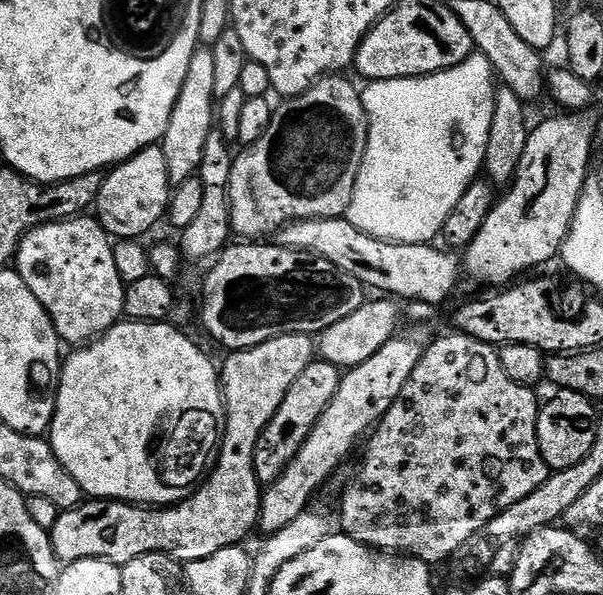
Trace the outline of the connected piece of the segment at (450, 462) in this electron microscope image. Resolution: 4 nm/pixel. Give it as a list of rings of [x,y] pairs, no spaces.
[[[450,334],[438,336],[427,346],[413,377],[405,381],[397,401],[370,432],[363,464],[339,503],[342,534],[364,547],[406,555],[428,565],[442,564],[461,545],[486,532],[497,513],[529,497],[533,489],[547,483],[549,474],[537,441],[541,403],[535,400],[536,392],[509,381],[492,344]]]

